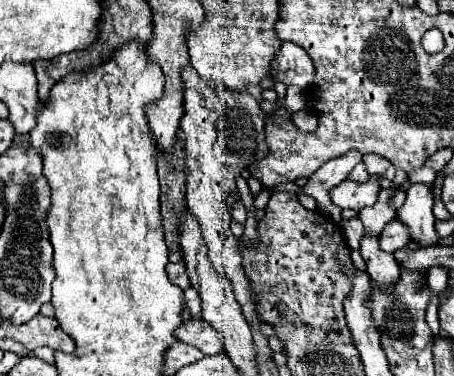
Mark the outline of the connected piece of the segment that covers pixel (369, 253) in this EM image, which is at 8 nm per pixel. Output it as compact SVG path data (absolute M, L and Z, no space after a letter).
M363 235L361 255L367 263L367 273L371 277L371 283L379 285L379 289L387 289L387 285L399 281L399 263L395 261L393 253L385 253L379 249L377 237Z

